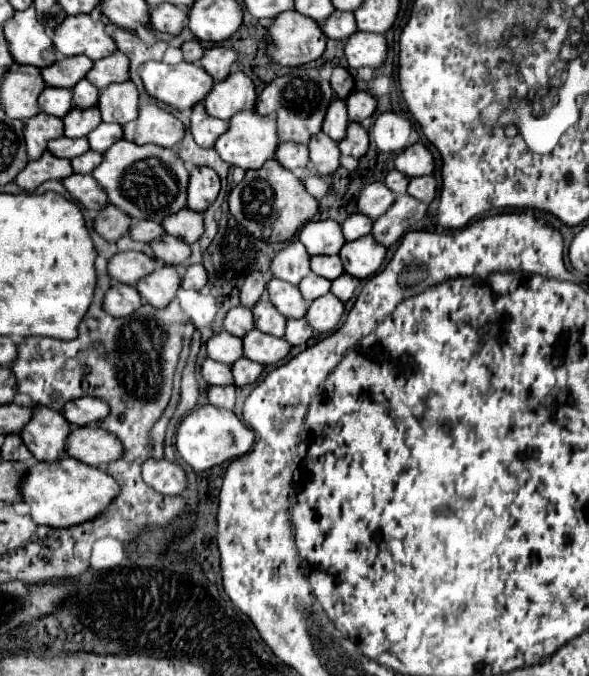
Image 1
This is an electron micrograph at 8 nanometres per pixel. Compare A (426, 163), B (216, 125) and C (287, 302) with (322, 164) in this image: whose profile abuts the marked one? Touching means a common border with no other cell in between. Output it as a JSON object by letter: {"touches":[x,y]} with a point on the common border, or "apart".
{"A":"apart","B":"apart","C":"apart"}

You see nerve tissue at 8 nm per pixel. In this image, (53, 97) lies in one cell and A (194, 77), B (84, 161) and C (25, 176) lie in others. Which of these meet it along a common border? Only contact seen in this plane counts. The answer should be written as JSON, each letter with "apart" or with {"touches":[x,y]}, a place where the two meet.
{"A":"apart","B":"apart","C":"apart"}

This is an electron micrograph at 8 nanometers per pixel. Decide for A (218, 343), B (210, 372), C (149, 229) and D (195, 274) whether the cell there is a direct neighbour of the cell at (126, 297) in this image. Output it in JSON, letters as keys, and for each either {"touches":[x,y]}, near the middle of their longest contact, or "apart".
{"A":"apart","B":"apart","C":"apart","D":"apart"}

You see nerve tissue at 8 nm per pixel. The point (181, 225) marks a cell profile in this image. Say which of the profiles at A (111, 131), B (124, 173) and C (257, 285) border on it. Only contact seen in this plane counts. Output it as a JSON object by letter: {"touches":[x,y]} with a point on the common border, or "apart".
{"A":"apart","B":{"touches":[173,214]},"C":"apart"}

